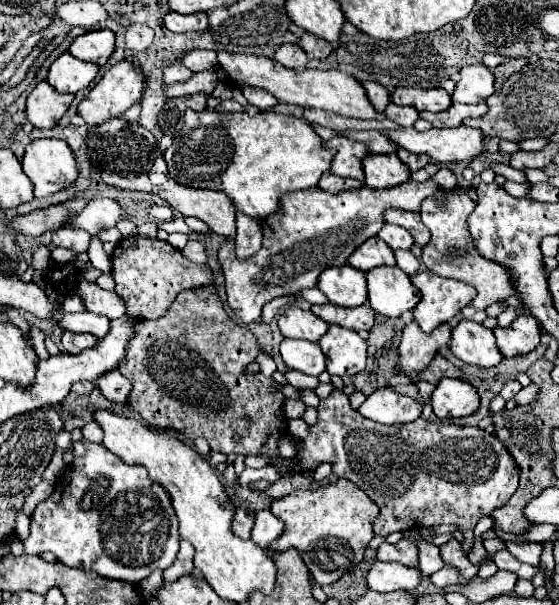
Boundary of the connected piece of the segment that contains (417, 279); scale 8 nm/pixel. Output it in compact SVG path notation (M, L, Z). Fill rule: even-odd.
M429 270L413 274L411 282L421 292L421 302L415 306L413 316L423 332L431 332L439 324L449 322L477 294L471 284L441 278Z

